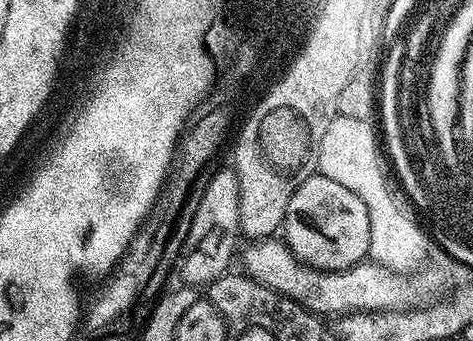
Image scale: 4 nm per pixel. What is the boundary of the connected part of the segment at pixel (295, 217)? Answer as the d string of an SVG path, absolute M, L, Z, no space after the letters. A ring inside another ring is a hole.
M314 173L296 192L286 209L284 241L298 261L314 270L347 270L358 265L370 253L370 217L364 200L344 184Z

